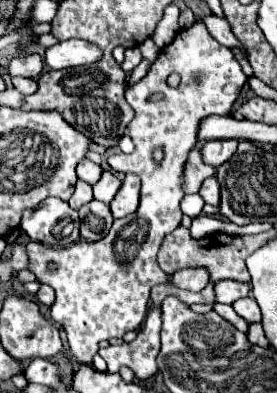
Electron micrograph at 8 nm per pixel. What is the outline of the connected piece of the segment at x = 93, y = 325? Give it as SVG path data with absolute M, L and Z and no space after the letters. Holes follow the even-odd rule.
M195 22L191 28L181 30L175 40L165 46L159 54L159 58L149 66L149 72L145 78L141 78L135 86L129 86L125 92L125 100L131 104L135 110L135 118L129 122L127 130L129 136L135 142L135 150L127 154L119 153L117 156L109 156L109 166L115 172L121 174L137 174L141 178L141 200L139 208L131 218L119 218L113 220L111 230L107 232L105 238L99 242L75 242L69 248L49 248L39 242L27 242L27 252L29 252L29 270L37 276L39 282L49 284L55 290L55 302L51 306L51 318L61 324L61 328L67 332L69 348L71 354L77 362L91 364L93 356L99 350L101 340L109 338L123 338L125 332L135 330L143 324L143 318L147 316L147 300L149 300L149 290L155 284L173 284L175 288L189 290L189 292L199 292L209 284L209 272L205 268L185 268L177 271L173 276L169 276L159 268L157 264L157 252L163 242L163 236L173 232L179 222L181 222L181 208L179 202L185 196L181 190L181 174L183 174L183 164L187 160L187 152L195 146L197 142L197 128L201 118L219 114L227 116L233 108L233 102L239 96L239 90L243 88L247 76L241 70L241 64L235 60L233 52L225 46L221 46L205 28L203 22ZM177 72L181 76L181 84L177 88L171 88L167 84L169 74ZM161 148L163 150L163 160L155 162L153 160L153 150ZM47 262L57 262L57 272L47 270Z

